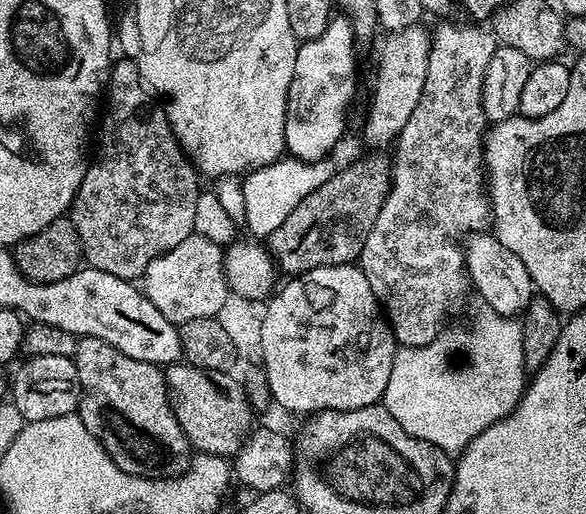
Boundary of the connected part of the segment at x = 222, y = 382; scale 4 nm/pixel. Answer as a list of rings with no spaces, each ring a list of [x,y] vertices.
[[[179,360],[172,361],[171,365],[166,367],[165,377],[167,394],[171,398],[177,424],[181,424],[192,447],[201,454],[216,454],[226,459],[234,456],[253,430],[253,405],[245,386],[243,388],[238,382],[240,379],[230,373],[212,374]]]

